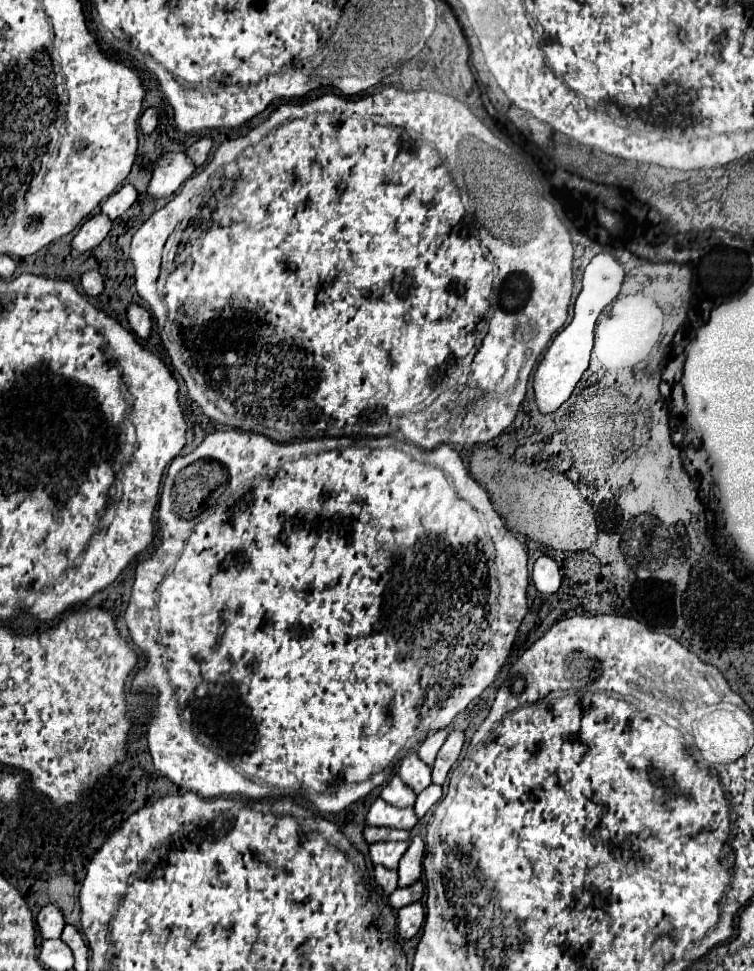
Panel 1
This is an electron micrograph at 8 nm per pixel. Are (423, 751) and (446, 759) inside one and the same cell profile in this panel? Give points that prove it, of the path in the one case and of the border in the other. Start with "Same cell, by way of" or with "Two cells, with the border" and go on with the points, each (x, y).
Two cells, with the border (431, 765), (434, 765), (437, 756)

